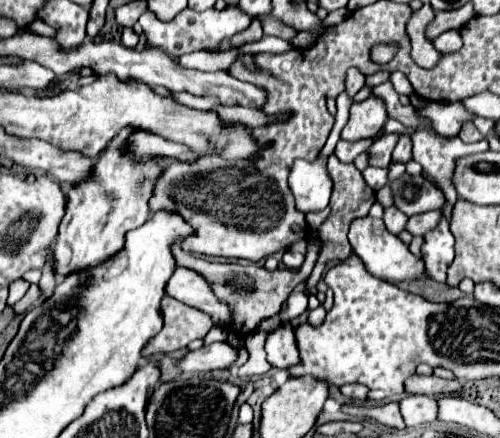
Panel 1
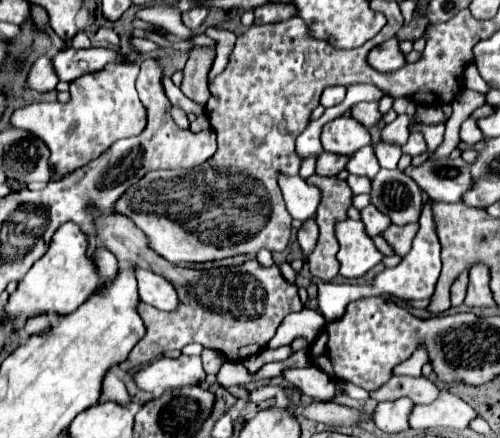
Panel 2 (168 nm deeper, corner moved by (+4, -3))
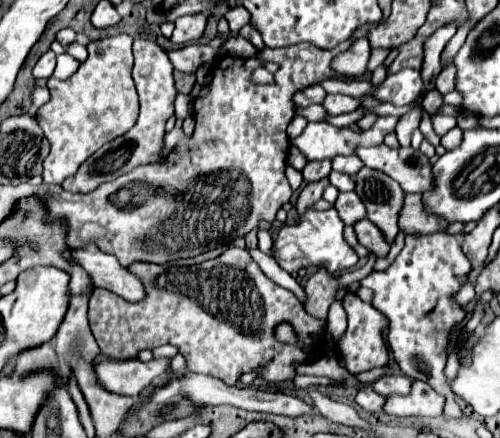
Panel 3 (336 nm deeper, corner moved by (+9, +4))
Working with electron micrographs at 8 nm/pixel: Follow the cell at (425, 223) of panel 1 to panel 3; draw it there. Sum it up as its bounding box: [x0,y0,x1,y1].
[353,219,389,257]

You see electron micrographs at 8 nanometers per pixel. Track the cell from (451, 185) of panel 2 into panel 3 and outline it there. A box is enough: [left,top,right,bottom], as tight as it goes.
[355,145,433,193]

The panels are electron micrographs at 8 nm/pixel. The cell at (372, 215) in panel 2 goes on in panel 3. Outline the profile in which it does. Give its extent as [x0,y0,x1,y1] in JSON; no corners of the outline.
[333,193,365,225]

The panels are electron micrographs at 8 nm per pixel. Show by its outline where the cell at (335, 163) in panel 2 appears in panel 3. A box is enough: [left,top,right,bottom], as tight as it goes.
[301,159,331,183]

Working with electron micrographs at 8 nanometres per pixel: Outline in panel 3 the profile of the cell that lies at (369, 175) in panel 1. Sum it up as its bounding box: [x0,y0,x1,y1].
[329,171,355,191]

